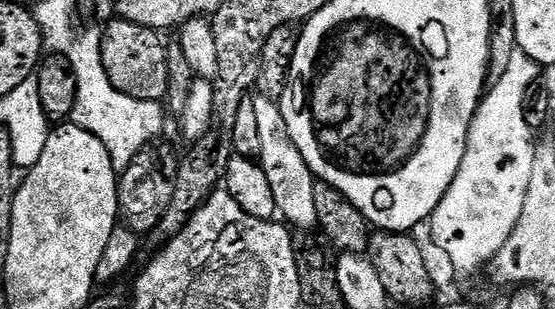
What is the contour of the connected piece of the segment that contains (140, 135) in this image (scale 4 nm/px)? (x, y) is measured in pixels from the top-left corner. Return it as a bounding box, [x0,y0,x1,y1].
[73,31,165,169]

